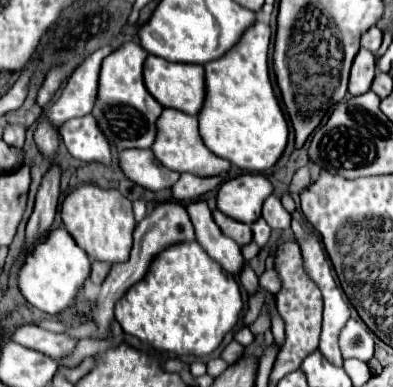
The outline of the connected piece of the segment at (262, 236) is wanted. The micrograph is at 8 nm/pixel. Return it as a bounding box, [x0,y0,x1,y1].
[251,218,271,248]

